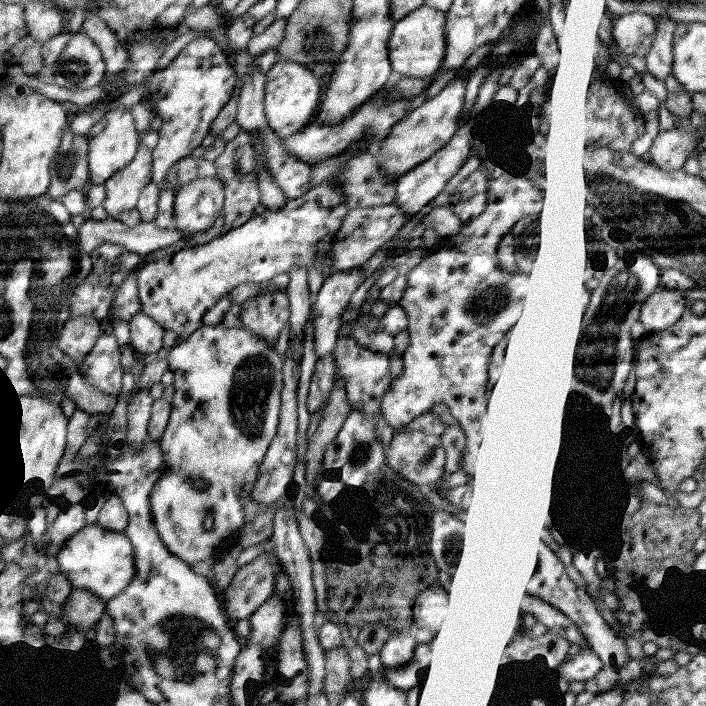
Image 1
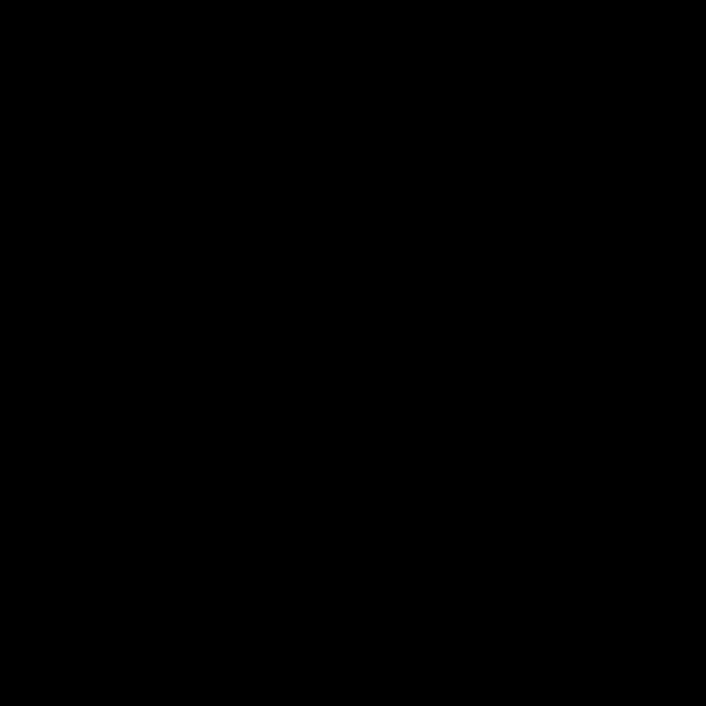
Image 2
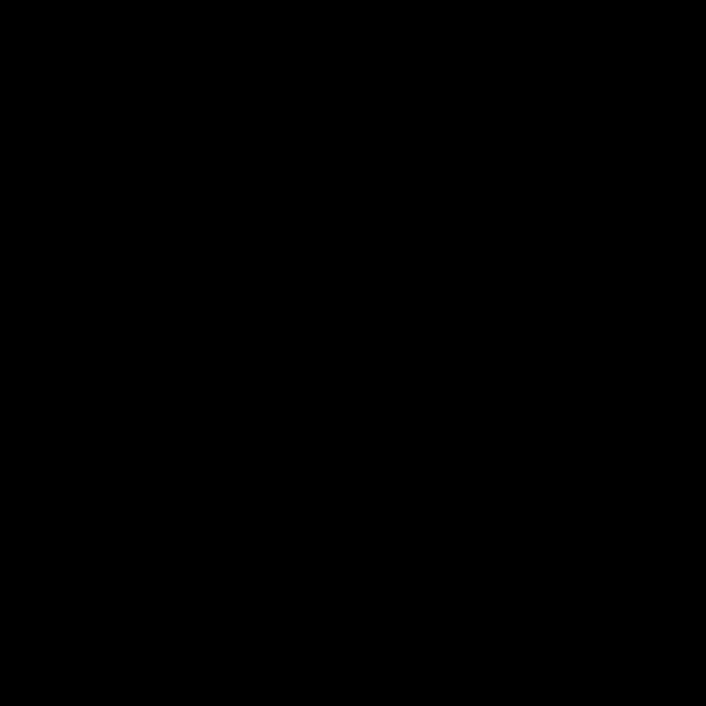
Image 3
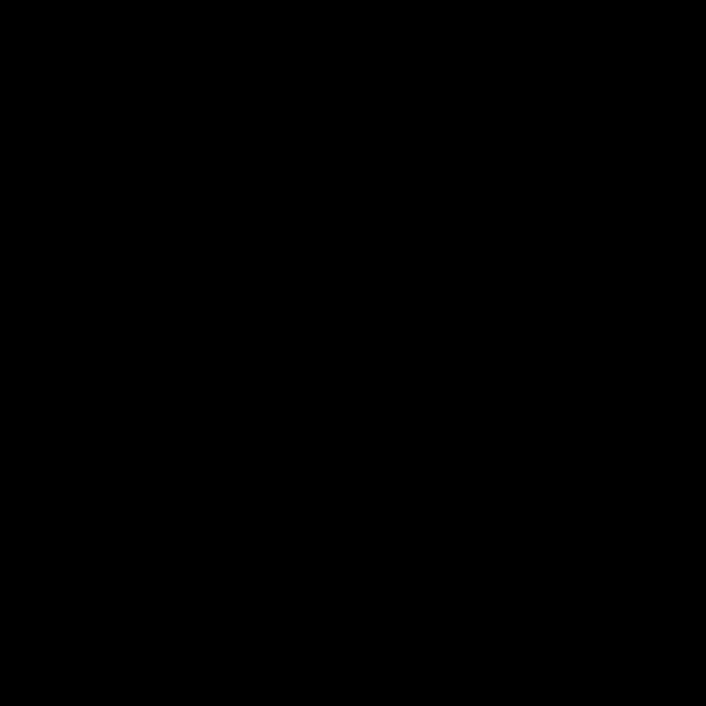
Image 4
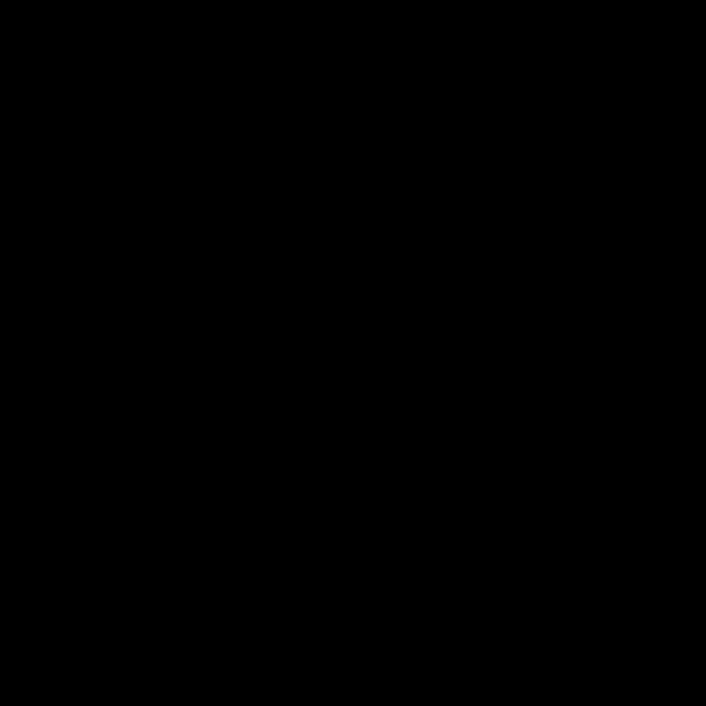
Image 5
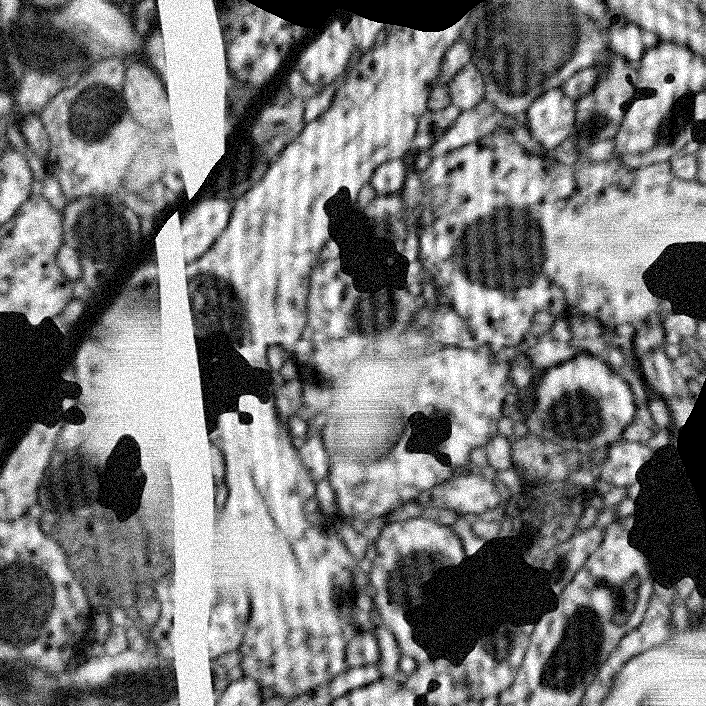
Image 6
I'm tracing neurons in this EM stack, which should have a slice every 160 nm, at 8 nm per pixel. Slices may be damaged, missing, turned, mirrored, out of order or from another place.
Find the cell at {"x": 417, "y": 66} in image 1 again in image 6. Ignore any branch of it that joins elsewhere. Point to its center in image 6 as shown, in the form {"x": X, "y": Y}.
{"x": 327, "y": 45}

